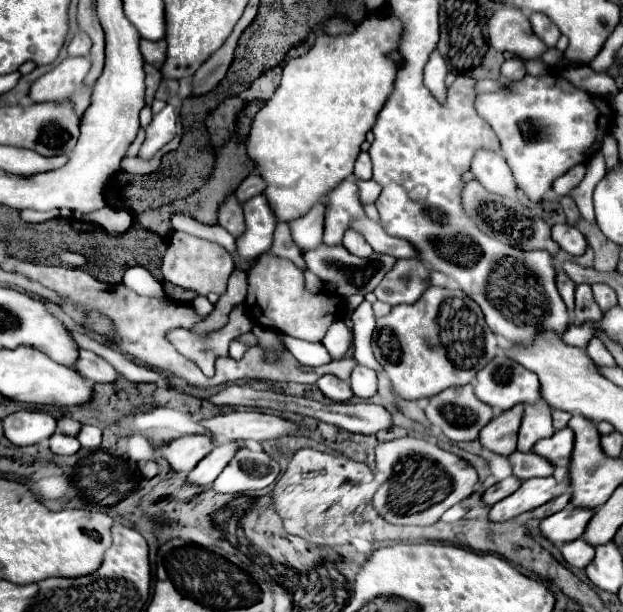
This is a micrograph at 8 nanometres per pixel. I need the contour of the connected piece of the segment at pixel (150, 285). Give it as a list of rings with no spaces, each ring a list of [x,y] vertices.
[[[132,267],[124,273],[122,285],[132,289],[138,295],[146,295],[146,297],[156,297],[156,299],[168,299],[166,293],[162,291],[160,281],[156,281],[144,267]]]

